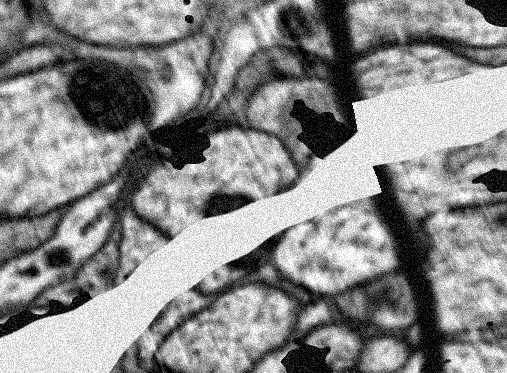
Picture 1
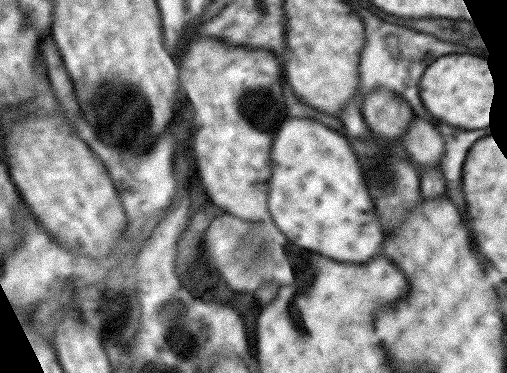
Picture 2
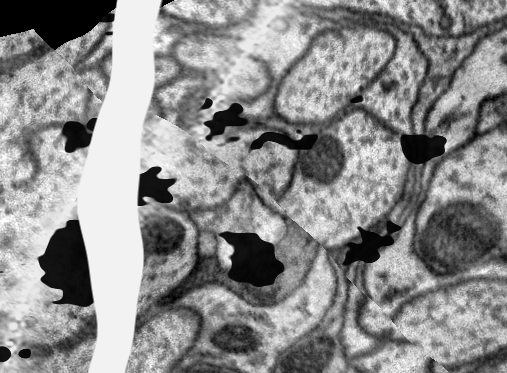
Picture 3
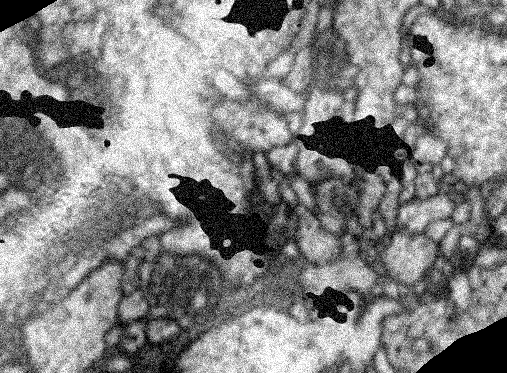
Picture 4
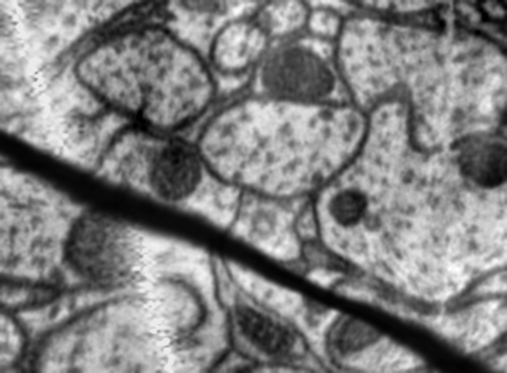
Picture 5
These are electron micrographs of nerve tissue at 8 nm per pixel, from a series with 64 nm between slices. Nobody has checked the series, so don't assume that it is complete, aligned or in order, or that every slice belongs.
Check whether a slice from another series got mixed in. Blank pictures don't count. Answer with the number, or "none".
4

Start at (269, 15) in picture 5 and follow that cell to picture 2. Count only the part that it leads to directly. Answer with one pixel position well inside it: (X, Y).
(422, 141)

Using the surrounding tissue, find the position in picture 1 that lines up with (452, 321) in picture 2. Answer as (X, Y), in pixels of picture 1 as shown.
(477, 271)

